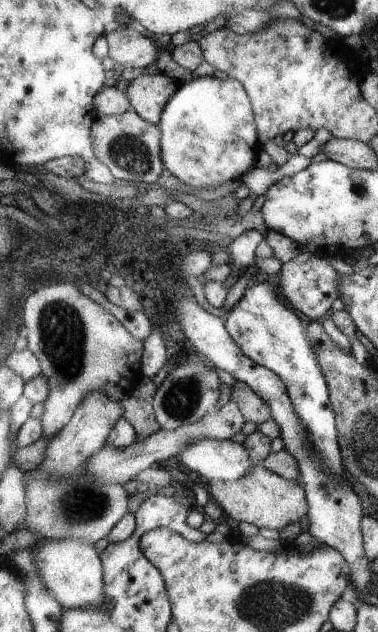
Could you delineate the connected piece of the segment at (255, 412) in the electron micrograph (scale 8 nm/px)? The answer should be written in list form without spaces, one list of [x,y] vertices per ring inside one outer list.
[[[236,381],[234,387],[227,389],[228,398],[237,400],[247,421],[257,426],[273,418],[271,407],[248,383]]]

